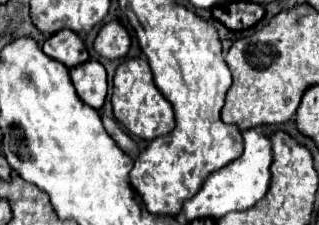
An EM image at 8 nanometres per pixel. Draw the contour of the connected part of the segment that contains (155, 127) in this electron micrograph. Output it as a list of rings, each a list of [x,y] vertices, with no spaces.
[[[130,58],[118,66],[114,76],[112,106],[114,106],[116,120],[122,122],[130,134],[142,140],[154,140],[158,136],[164,136],[172,132],[172,128],[176,126],[172,104],[156,88],[152,80],[152,70],[146,58]]]

